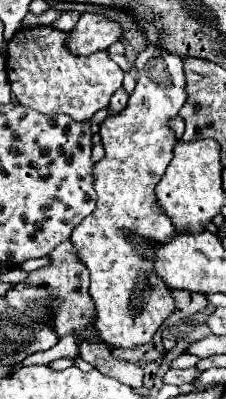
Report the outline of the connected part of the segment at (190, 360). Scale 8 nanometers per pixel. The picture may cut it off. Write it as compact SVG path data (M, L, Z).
M184 353L172 361L171 368L186 369L194 367L199 360L195 355Z

